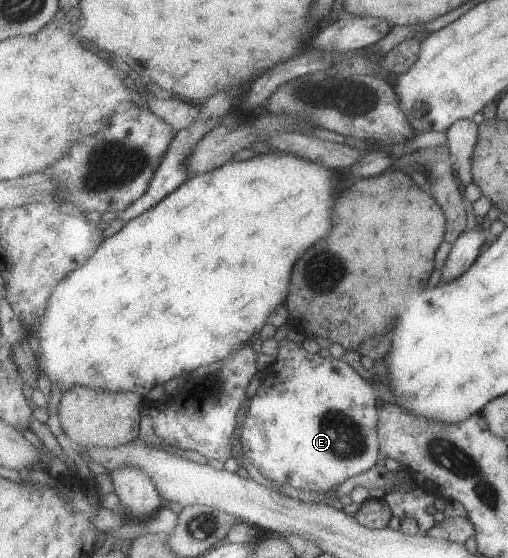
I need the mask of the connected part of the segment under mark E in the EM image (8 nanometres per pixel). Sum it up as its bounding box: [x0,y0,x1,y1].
[238,339,381,491]

